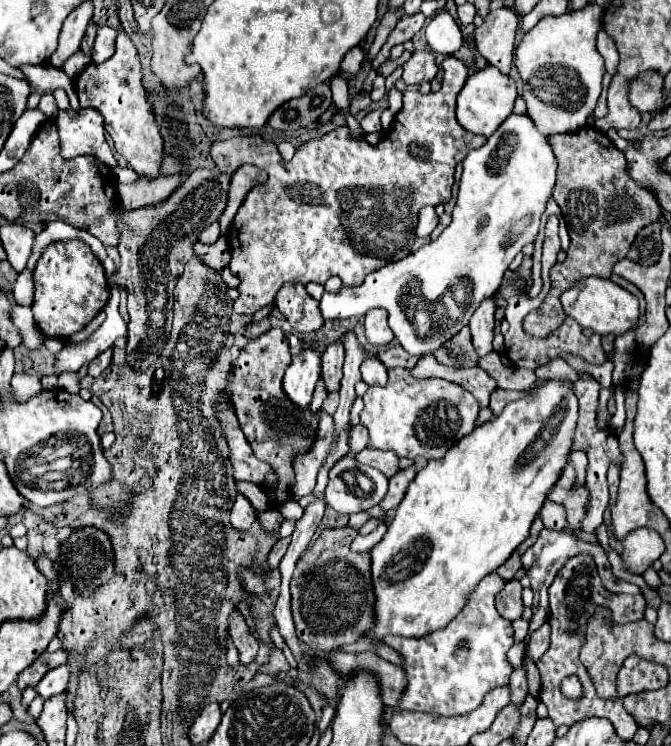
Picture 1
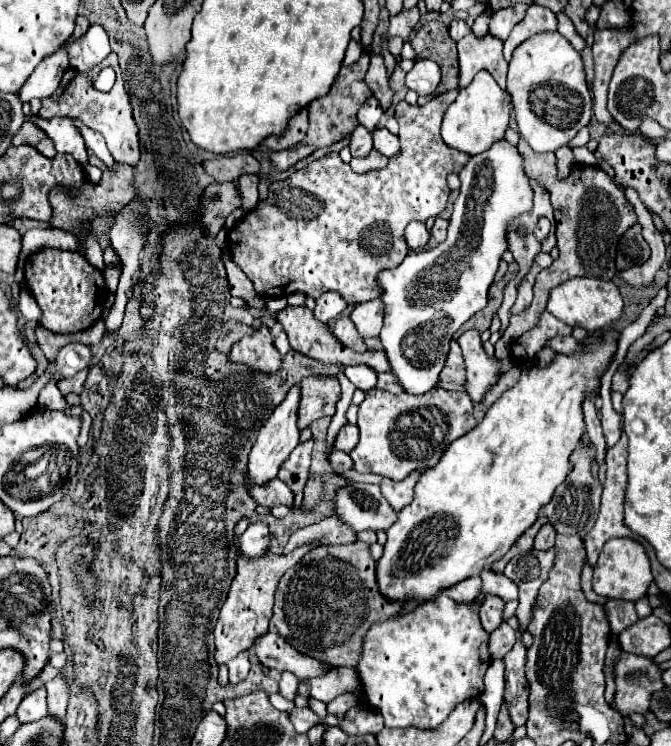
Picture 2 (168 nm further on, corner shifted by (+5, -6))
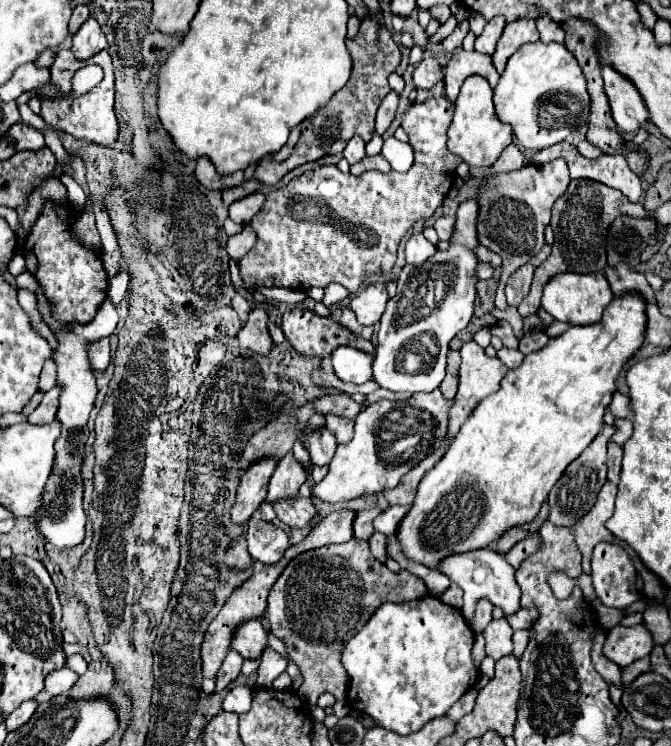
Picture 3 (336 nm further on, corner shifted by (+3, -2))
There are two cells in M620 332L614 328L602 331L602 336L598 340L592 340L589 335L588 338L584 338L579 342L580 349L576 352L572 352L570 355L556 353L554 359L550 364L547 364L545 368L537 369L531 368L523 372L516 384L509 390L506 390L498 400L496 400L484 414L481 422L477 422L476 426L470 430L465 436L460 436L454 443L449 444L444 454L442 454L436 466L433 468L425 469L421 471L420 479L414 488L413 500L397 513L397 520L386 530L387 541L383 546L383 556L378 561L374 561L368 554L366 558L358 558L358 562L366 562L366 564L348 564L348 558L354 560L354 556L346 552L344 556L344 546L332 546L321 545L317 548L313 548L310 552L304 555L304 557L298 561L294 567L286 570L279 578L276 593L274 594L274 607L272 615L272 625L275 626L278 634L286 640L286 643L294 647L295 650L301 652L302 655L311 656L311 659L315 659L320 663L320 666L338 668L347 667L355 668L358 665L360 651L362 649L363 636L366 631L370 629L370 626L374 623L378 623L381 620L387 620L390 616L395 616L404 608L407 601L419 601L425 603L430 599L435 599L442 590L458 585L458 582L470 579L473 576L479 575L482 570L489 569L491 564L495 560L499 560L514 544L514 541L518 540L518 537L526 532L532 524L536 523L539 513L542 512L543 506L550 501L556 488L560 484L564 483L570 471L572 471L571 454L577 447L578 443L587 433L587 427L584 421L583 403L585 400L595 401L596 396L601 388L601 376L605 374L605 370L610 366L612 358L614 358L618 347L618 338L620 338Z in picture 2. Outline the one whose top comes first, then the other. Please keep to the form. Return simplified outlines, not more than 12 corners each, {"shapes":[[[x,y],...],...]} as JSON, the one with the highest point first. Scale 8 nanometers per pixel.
{"shapes":[[[620,332],[523,372],[386,530],[377,584],[479,575],[572,471]],[[313,548],[279,578],[271,621],[320,666],[356,669],[366,631],[407,600],[377,561]]]}

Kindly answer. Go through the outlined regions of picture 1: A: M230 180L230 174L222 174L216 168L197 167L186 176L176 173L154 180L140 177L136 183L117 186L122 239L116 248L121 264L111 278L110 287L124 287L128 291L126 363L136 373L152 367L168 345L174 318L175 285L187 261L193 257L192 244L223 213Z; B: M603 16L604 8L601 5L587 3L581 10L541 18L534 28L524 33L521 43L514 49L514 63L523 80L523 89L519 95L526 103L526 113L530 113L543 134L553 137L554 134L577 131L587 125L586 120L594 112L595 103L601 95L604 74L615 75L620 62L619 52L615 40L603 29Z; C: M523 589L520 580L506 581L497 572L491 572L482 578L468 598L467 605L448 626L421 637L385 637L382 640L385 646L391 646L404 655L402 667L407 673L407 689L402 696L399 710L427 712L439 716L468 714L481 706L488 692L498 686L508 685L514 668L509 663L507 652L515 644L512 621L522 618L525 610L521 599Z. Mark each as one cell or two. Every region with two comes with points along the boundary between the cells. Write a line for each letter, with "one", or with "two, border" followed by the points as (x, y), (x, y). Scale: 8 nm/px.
A: two, border (185, 176), (181, 183), (165, 198), (137, 208), (121, 210)
B: two, border (602, 28), (596, 34), (595, 43), (596, 50), (603, 59), (606, 71)
C: two, border (506, 581), (496, 595), (494, 604), (496, 609), (511, 621)

